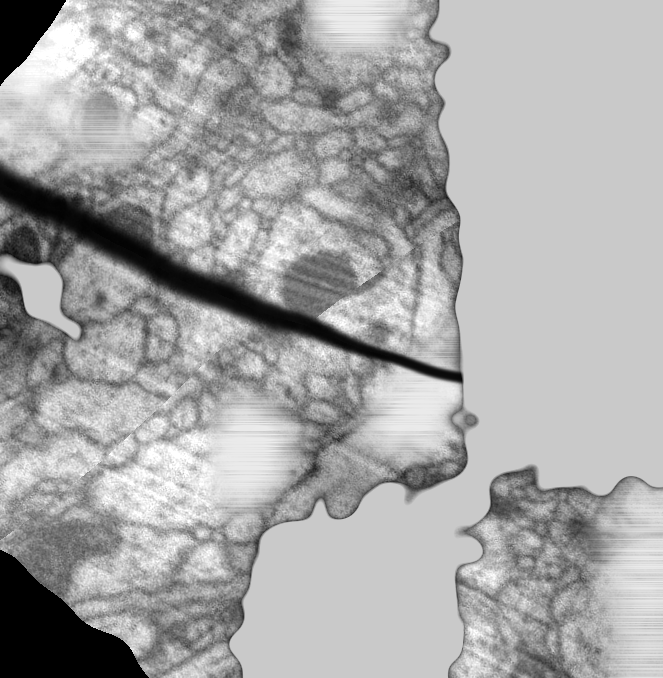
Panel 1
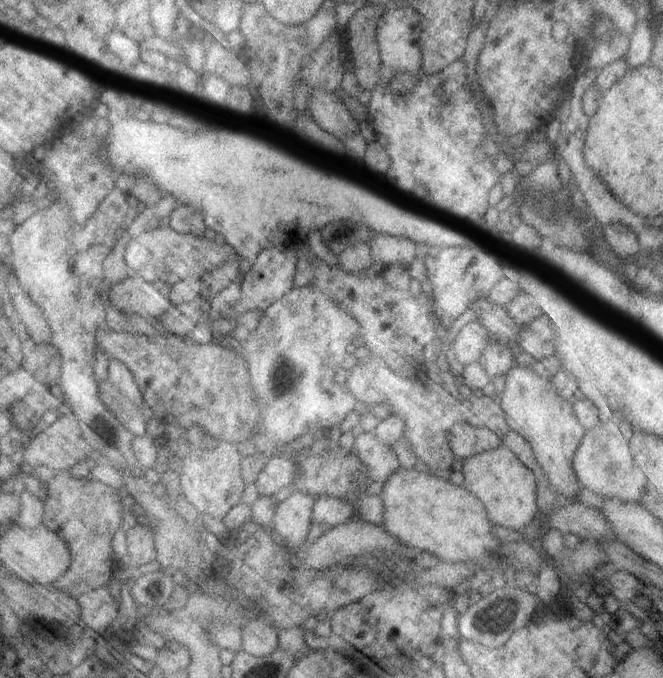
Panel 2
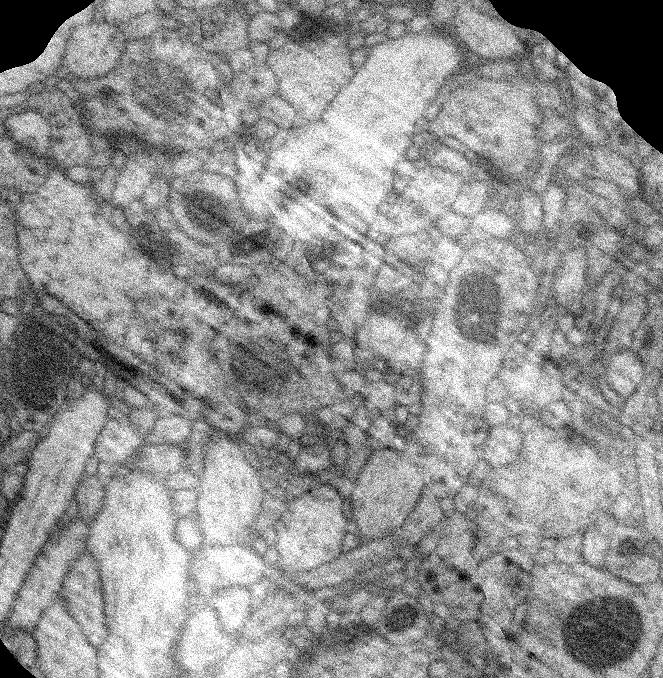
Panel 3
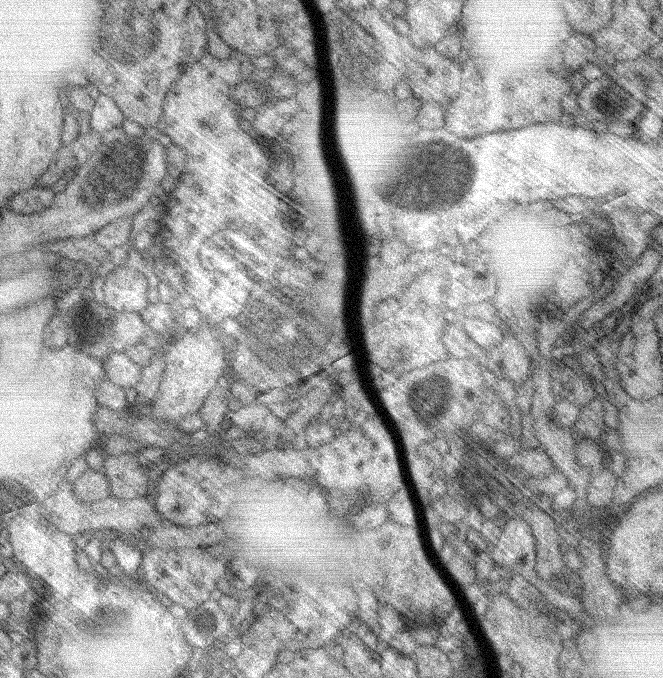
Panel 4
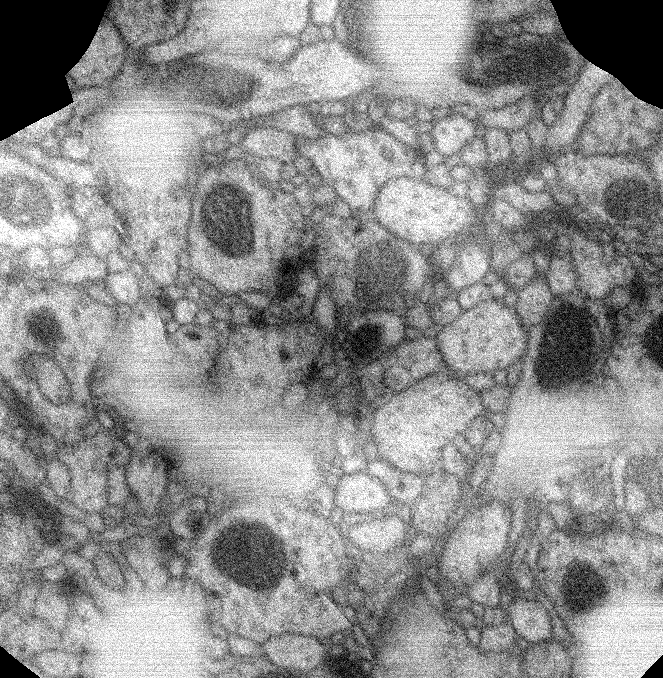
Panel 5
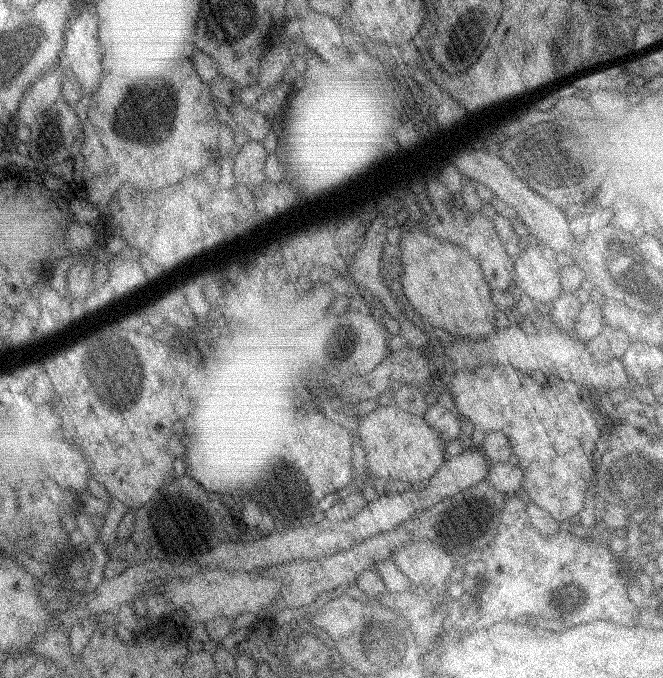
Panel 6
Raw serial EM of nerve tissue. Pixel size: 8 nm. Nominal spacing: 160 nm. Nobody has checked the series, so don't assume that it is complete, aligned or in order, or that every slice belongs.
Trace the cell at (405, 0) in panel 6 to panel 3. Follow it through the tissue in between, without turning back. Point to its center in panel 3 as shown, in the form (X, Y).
(90, 51)

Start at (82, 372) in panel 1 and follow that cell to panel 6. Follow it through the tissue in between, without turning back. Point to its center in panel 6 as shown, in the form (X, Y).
(396, 446)

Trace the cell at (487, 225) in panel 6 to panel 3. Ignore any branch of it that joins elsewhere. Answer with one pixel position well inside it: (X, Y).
(121, 283)

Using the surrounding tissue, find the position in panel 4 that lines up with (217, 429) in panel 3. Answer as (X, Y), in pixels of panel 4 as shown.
(212, 345)

